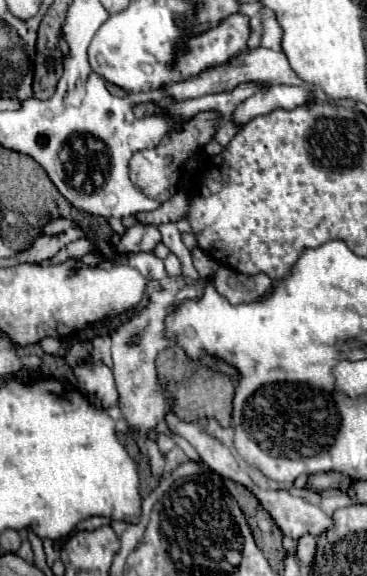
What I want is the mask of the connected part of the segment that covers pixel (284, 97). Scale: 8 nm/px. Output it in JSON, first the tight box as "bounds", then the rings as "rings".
{"bounds":[233,86,309,126],"rings":[[[269,86],[259,92],[255,92],[251,98],[241,102],[237,110],[233,112],[233,122],[237,126],[245,126],[255,116],[269,114],[277,108],[293,110],[301,104],[309,102],[309,92],[299,86]]]}

